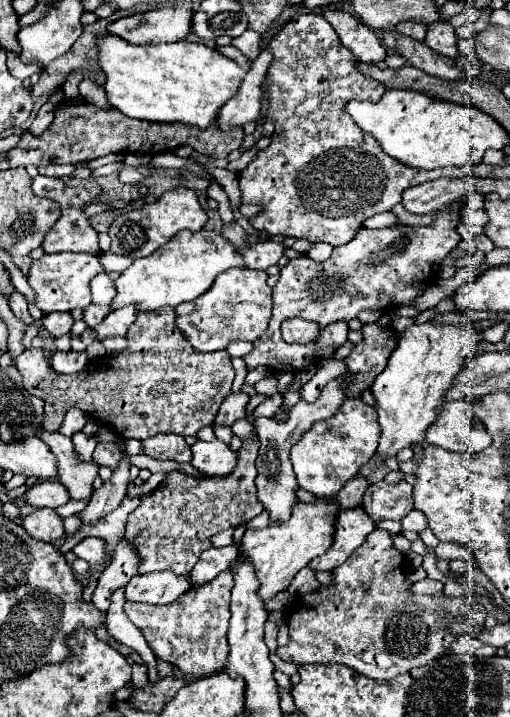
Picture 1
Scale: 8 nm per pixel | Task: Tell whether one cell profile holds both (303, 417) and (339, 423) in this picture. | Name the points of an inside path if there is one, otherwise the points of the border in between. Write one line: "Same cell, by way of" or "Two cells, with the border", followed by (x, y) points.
Two cells, with the border (290, 455), (292, 446), (296, 445), (296, 442), (303, 438), (303, 435), (317, 421), (328, 419), (335, 415), (339, 407), (346, 401), (346, 398)

